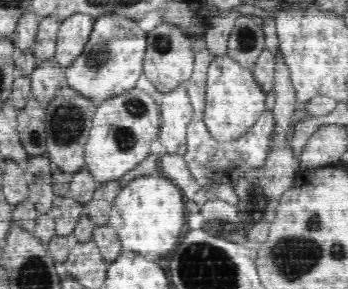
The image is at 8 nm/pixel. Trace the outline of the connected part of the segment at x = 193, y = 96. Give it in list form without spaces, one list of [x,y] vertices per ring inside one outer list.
[[[196,36],[193,40],[193,51],[196,51],[196,65],[194,65],[192,79],[187,80],[190,83],[188,95],[192,101],[193,116],[187,127],[187,151],[183,156],[187,162],[188,168],[203,191],[208,192],[214,183],[226,183],[234,187],[246,174],[262,170],[267,162],[270,151],[276,147],[274,144],[274,133],[276,133],[276,119],[273,118],[272,110],[266,110],[259,116],[254,127],[246,132],[246,135],[239,136],[238,139],[226,140],[219,143],[209,132],[209,128],[203,119],[205,110],[205,87],[208,69],[214,61],[208,55],[208,44],[204,36]]]

